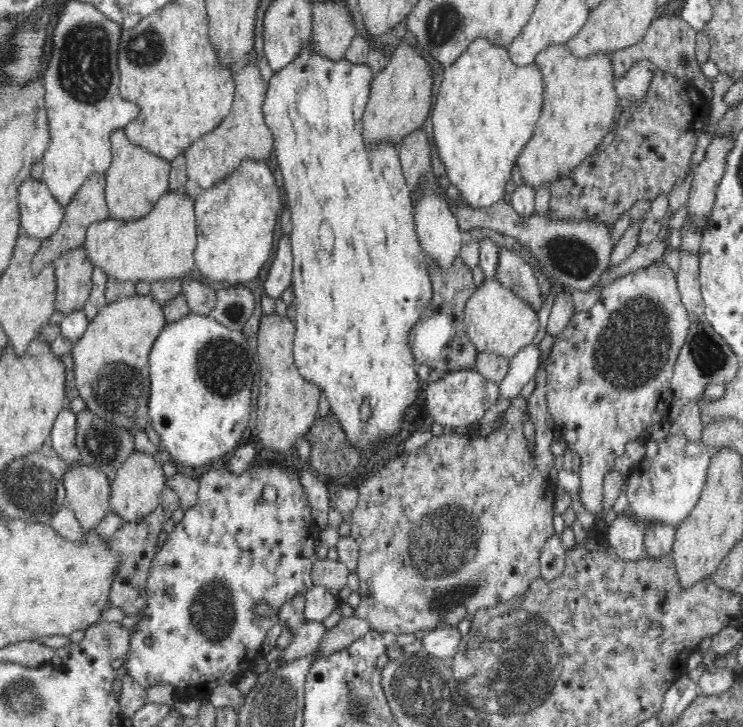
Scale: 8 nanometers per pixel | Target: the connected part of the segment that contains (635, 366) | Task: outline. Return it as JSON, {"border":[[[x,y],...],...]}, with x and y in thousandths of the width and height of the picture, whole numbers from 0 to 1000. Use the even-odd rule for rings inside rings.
{"border":[[[888,355],[872,369],[816,392],[808,400],[802,418],[793,428],[774,431],[764,448],[744,468],[735,505],[736,563],[744,575],[750,602],[759,604],[763,616],[775,620],[782,630],[778,681],[789,704],[801,708],[803,722],[812,719],[814,704],[813,655],[825,646],[826,633],[841,623],[841,611],[863,602],[878,583],[906,572],[895,558],[910,552],[903,536],[906,505],[929,446],[908,378]]]}

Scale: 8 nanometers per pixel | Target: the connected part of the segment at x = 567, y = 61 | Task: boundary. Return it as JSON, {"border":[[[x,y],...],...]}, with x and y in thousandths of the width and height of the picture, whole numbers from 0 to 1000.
{"border":[[[740,61],[724,72],[720,85],[729,96],[731,147],[719,176],[719,184],[697,212],[696,226],[704,250],[715,253],[721,263],[732,250],[746,252],[754,241],[763,239],[770,230],[779,228],[786,217],[794,217],[808,201],[810,190],[818,184],[829,154],[830,129],[828,125],[828,102],[824,78],[816,70],[799,70],[790,76],[775,76],[760,61]]]}

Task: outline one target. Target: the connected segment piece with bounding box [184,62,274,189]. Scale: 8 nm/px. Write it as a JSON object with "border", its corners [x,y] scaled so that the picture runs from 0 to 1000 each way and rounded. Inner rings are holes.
{"border":[[[335,85],[322,99],[314,102],[314,110],[316,127],[310,157],[306,157],[288,179],[262,191],[248,209],[252,220],[252,243],[272,260],[283,257],[293,246],[310,239],[327,219],[355,221],[367,212],[367,184],[353,157],[358,114],[353,109],[347,89]]]}

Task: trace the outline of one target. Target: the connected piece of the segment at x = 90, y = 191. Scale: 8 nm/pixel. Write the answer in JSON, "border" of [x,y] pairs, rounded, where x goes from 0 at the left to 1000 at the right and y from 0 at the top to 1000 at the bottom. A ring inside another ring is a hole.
{"border":[[[127,235],[112,248],[110,256],[101,264],[100,272],[90,281],[83,308],[81,308],[78,316],[74,318],[69,327],[57,330],[55,341],[44,356],[44,373],[47,377],[51,377],[52,371],[57,371],[63,363],[71,365],[78,355],[82,355],[85,347],[113,338],[121,308],[148,298],[140,259],[143,259],[141,241],[136,239],[136,235]]]}

